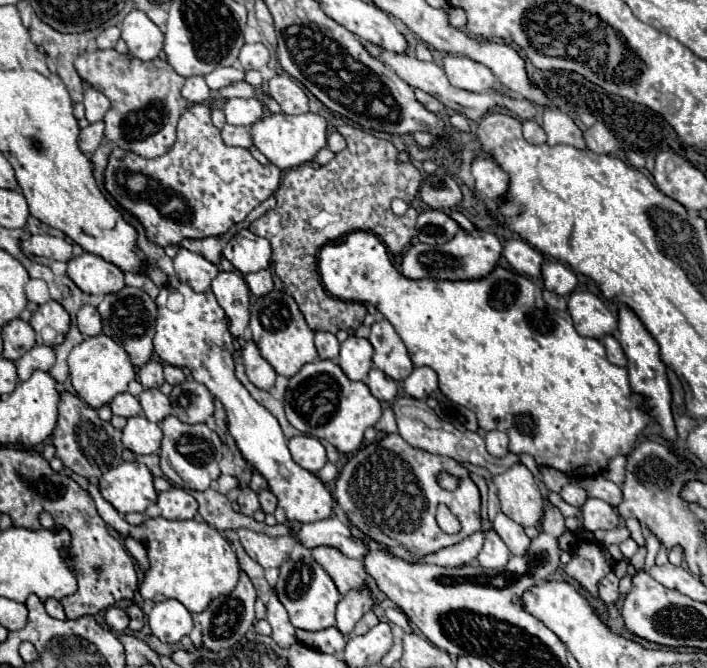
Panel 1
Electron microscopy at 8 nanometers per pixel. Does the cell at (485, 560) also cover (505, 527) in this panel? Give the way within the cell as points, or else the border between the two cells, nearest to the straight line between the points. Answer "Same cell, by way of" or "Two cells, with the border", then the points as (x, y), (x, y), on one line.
Two cells, with the border (490, 527), (492, 529), (495, 529), (495, 532), (499, 534), (501, 540), (503, 540), (503, 542), (505, 542), (505, 544), (509, 547), (510, 555)

